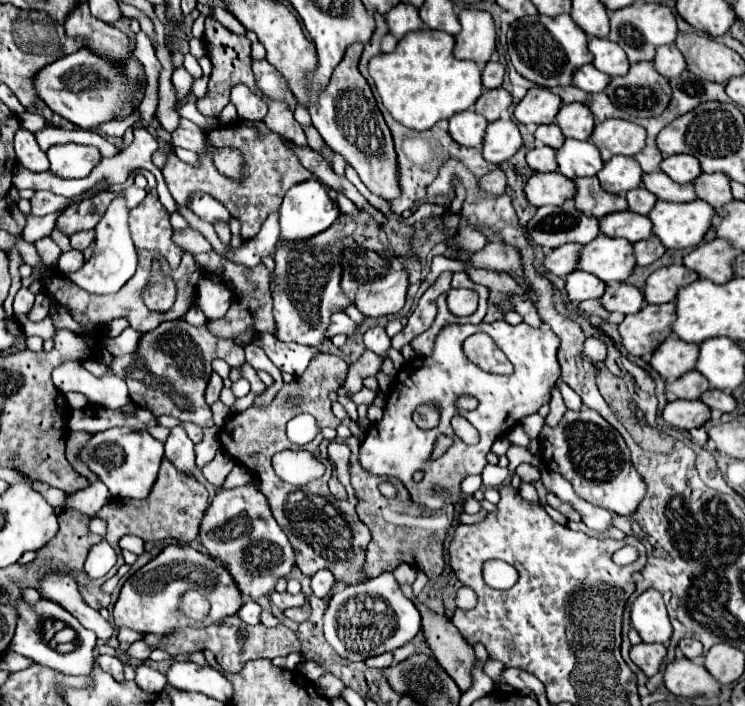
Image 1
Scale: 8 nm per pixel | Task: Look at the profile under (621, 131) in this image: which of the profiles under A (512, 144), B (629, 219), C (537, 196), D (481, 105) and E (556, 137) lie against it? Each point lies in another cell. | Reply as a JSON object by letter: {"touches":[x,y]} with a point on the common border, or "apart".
{"A":"apart","B":"apart","C":"apart","D":"apart","E":"apart"}

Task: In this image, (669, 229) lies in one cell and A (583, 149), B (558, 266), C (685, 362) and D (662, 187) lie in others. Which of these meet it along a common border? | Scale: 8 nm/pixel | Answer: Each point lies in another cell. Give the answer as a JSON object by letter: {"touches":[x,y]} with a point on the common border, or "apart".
{"A":"apart","B":"apart","C":"apart","D":{"touches":[677,202]}}

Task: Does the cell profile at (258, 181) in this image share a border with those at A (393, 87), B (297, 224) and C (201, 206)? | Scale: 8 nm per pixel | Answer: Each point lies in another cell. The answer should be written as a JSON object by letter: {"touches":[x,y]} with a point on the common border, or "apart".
{"A":"apart","B":{"touches":[291,186]},"C":{"touches":[212,197]}}

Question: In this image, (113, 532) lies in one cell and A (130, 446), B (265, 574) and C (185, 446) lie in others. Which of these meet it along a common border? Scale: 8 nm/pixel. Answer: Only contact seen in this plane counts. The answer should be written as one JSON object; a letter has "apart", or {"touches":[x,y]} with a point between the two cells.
{"A":{"touches":[149,491]},"B":{"touches":[201,519]},"C":{"touches":[176,468]}}

